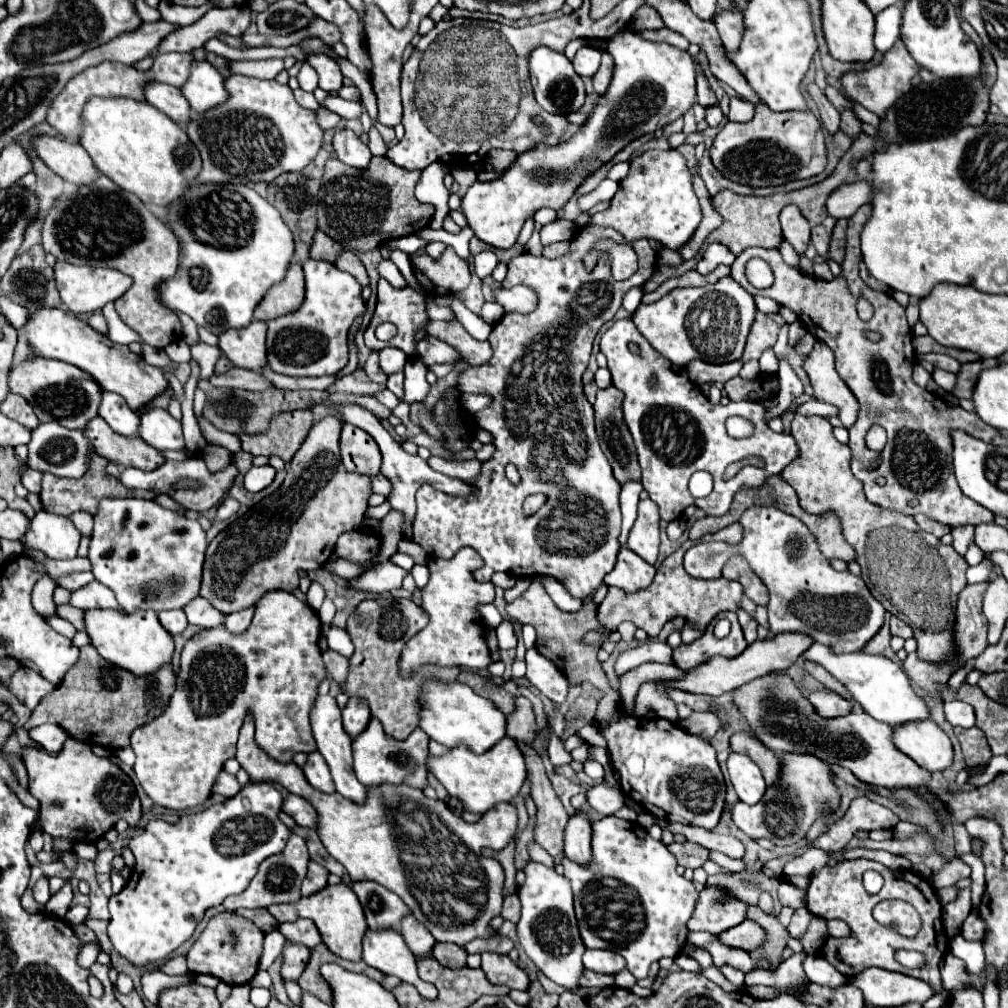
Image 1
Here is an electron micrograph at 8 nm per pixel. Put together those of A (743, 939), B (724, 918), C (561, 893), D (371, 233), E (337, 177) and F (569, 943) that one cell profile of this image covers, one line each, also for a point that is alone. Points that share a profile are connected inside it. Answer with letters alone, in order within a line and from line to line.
A
B
C F
D E

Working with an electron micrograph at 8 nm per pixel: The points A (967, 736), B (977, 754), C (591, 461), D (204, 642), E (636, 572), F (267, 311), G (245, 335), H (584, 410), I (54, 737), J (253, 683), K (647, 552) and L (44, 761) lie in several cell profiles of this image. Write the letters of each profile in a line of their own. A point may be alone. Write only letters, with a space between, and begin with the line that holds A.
A B
C H
D J
E
F
G
I
K
L

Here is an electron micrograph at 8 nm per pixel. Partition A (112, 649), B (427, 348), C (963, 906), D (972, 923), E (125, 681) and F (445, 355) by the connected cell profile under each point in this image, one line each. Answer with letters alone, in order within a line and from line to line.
A
B F
C
D
E

